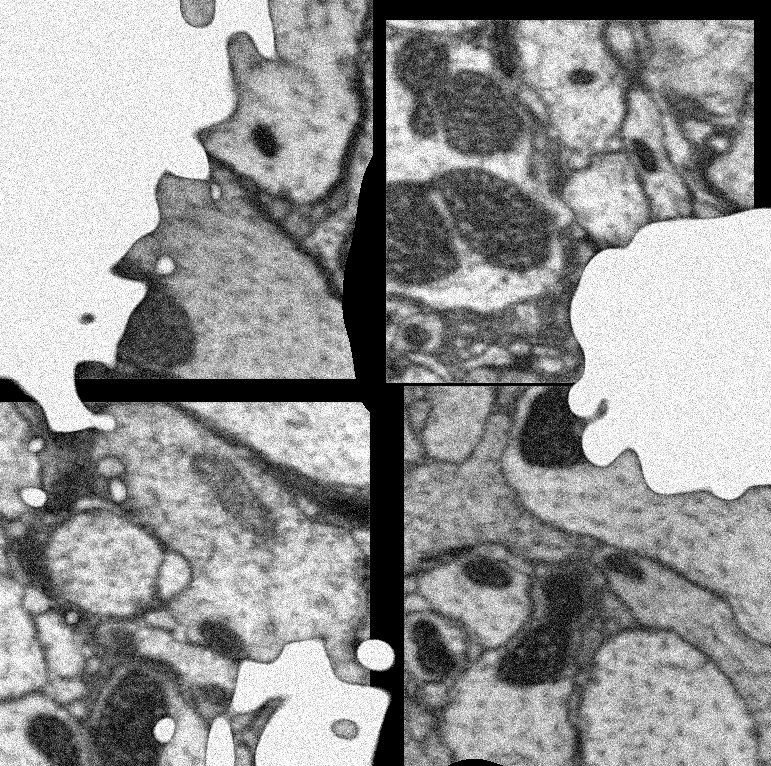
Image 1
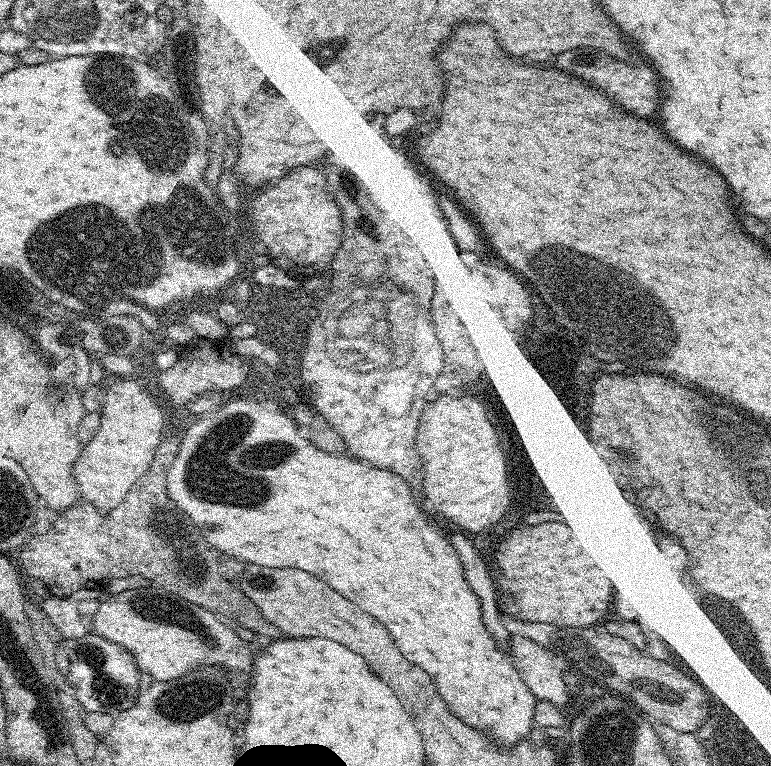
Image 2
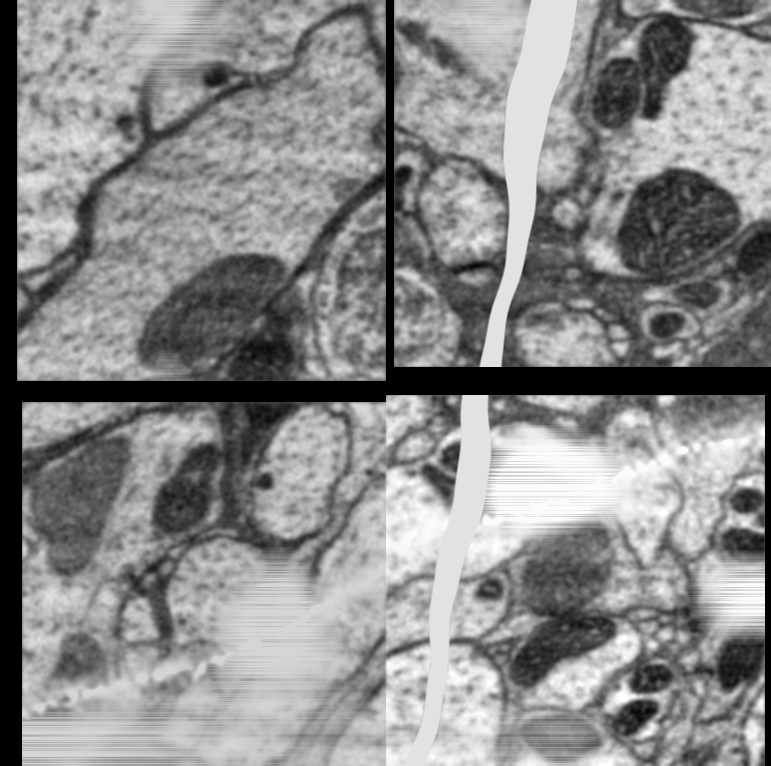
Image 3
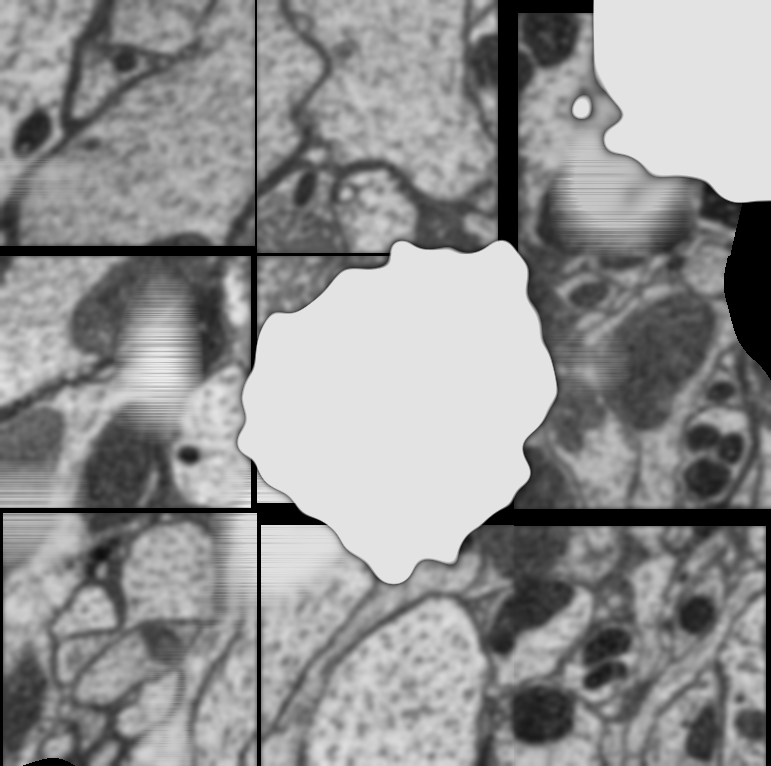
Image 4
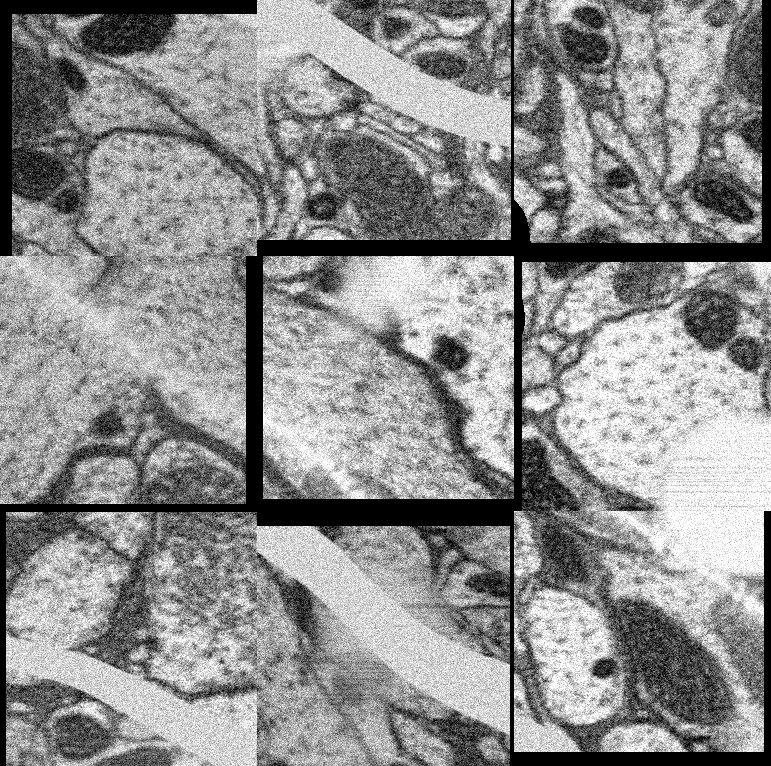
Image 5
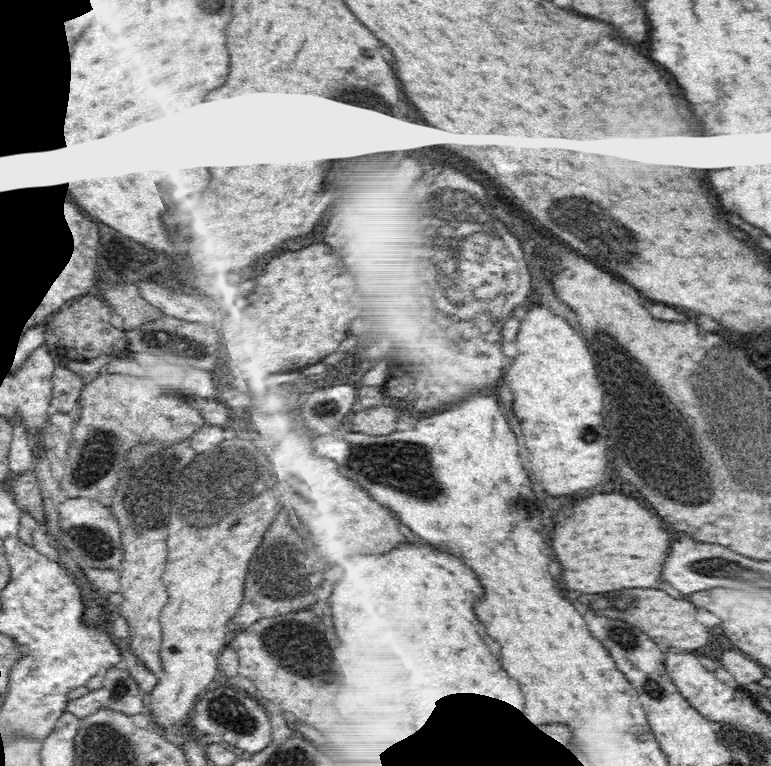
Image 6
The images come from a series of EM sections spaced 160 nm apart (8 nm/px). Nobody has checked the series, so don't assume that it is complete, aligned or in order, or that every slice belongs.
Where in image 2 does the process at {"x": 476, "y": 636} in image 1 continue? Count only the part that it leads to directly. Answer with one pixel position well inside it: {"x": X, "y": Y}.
{"x": 166, "y": 633}

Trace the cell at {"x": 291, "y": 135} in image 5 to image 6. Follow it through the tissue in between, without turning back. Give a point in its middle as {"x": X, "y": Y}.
{"x": 66, "y": 387}

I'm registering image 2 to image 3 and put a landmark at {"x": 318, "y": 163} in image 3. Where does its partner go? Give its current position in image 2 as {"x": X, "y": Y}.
{"x": 487, "y": 149}

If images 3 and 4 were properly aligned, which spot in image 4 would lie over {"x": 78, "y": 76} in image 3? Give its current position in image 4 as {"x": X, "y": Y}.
{"x": 3, "y": 71}

